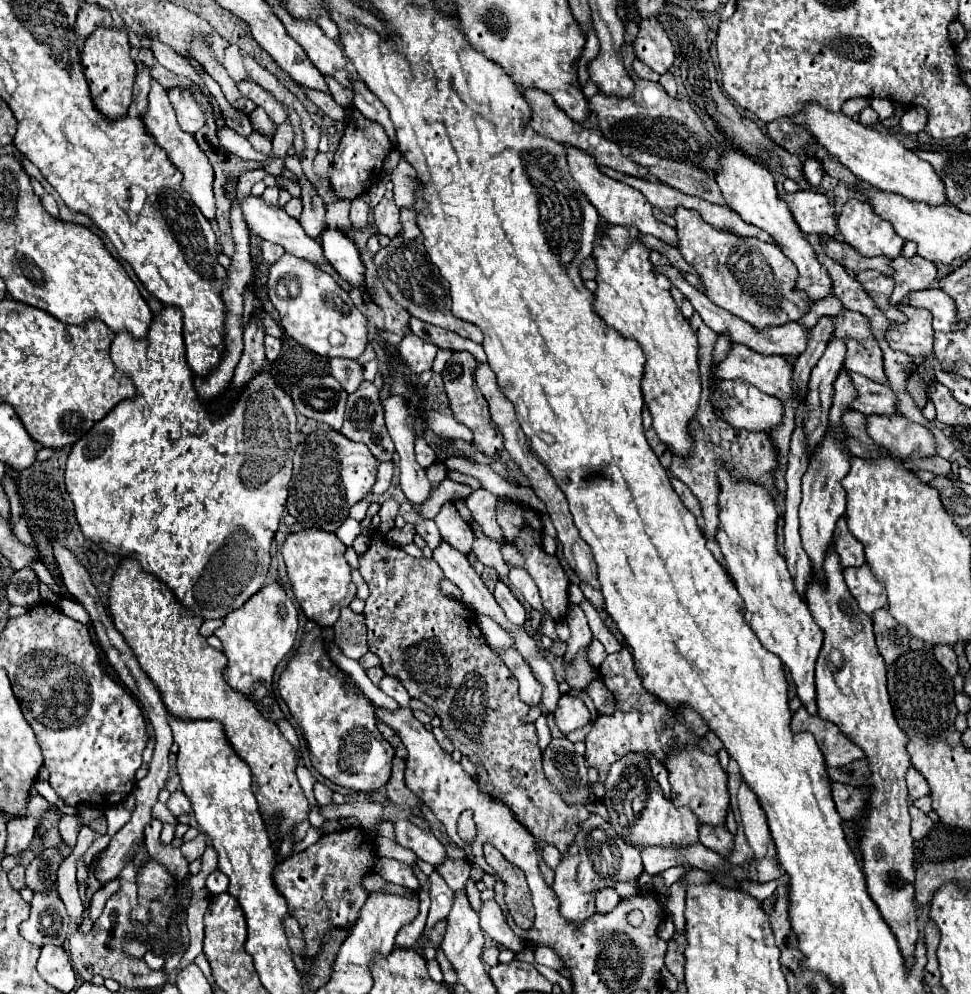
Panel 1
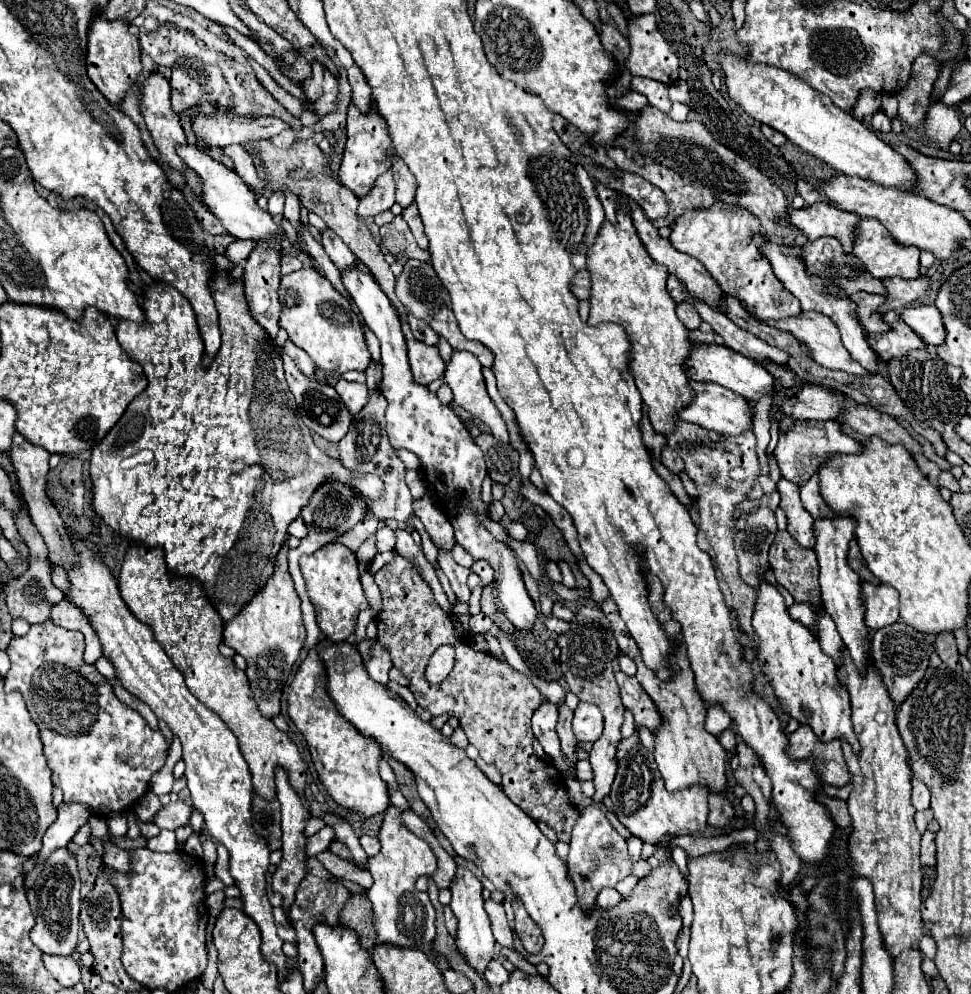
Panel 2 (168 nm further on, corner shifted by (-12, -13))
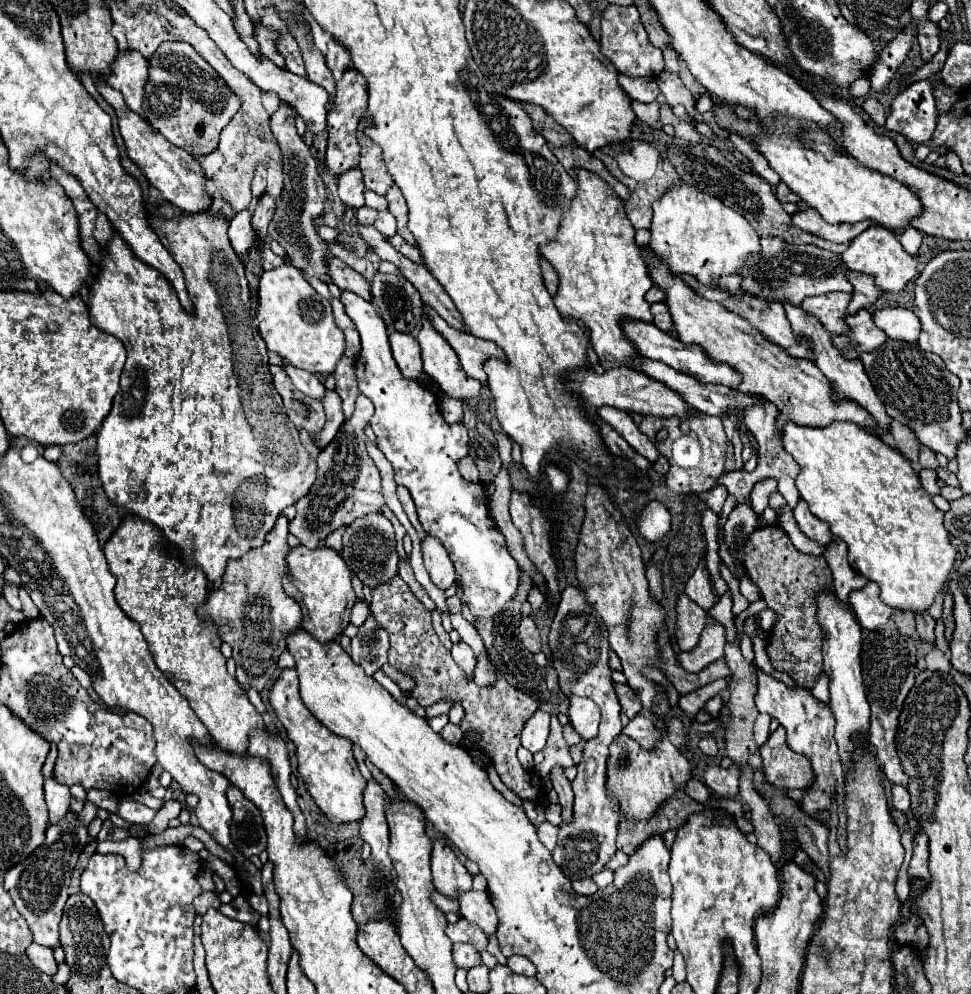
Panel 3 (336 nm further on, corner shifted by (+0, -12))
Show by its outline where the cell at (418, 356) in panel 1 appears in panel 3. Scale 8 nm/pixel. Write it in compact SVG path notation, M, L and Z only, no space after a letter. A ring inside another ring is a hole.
M391 333L389 335L393 359L397 361L401 373L407 379L417 379L423 373L421 367L421 347L411 333Z

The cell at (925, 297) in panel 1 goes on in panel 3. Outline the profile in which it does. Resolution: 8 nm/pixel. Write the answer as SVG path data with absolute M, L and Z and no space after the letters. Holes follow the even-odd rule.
M887 307L881 311L873 313L873 323L885 331L889 339L897 341L907 341L907 343L917 343L921 323L915 317L911 309L901 309L901 307Z

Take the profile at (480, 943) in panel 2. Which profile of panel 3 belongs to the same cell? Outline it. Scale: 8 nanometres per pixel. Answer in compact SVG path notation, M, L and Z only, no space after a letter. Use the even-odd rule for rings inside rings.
M435 839L433 841L433 855L431 855L431 871L433 871L433 883L439 893L457 899L457 891L469 891L473 875L467 871L467 867L457 859L453 847L447 843L447 839Z

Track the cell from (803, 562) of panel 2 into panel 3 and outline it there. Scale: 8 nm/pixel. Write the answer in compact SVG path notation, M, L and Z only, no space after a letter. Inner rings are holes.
M777 525L755 529L739 549L739 561L743 563L747 577L759 587L767 607L777 615L777 623L773 623L765 647L773 669L791 675L797 685L811 689L817 675L823 673L823 631L817 623L817 595L833 589L827 561L823 555L813 557L799 553L787 533Z

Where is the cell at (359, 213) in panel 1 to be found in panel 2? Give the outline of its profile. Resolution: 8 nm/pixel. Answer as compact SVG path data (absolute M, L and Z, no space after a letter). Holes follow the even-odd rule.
M385 172L373 186L373 190L359 200L357 214L359 218L373 218L383 210L389 210L395 204L395 186L393 174Z

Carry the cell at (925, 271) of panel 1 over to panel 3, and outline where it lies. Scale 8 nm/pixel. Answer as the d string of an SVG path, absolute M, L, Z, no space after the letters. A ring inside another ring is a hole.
M849 271L847 273L847 279L849 283L853 285L853 293L851 293L851 301L849 301L849 307L847 307L847 313L855 313L863 307L869 307L877 301L877 297L881 295L881 291L877 291L875 283L873 283L873 277L871 275L863 275L863 273L853 273Z

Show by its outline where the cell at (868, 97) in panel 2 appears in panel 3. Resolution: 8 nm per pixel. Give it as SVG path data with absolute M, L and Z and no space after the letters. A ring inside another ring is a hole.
M859 77L853 85L851 85L851 95L853 97L867 97L867 93L869 93L869 79L867 77Z

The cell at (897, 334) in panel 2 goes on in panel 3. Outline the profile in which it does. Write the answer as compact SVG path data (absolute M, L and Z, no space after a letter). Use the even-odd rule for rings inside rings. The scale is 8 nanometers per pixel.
M865 309L857 311L855 315L847 315L845 323L849 327L849 333L833 337L833 345L845 359L855 359L865 351L875 351L887 339L881 329L873 325L871 313L867 313Z

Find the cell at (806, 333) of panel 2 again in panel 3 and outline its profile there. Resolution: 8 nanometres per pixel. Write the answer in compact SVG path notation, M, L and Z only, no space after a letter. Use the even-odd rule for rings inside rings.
M691 275L683 277L683 281L685 281L689 287L693 287L697 295L701 295L701 297L705 297L705 299L711 299L711 301L719 301L721 305L729 307L731 311L739 313L739 315L741 315L743 319L747 319L753 327L757 327L765 337L769 337L769 339L775 341L779 347L783 347L787 355L791 355L791 357L801 357L801 359L811 359L811 355L813 355L811 343L809 343L807 339L803 339L801 343L797 343L797 339L795 339L793 331L791 331L791 325L789 325L789 321L787 321L787 317L785 317L785 309L783 309L781 303L773 303L773 305L769 307L763 299L759 299L759 297L755 297L755 295L749 295L749 293L745 293L745 291L737 291L737 295L729 295L729 291L725 291L723 287L717 287L717 285L701 285L701 283L699 283L697 279L693 279Z

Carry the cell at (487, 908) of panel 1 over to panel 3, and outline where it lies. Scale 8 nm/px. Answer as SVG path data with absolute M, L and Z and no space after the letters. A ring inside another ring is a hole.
M473 889L461 891L459 905L461 905L461 917L479 925L485 931L485 935L497 931L497 915L493 911L487 891L473 891Z

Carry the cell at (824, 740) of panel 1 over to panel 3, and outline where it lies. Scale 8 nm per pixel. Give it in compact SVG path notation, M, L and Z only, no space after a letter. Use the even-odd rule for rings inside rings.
M777 727L769 739L759 747L763 759L765 781L777 789L807 789L815 775L811 771L809 759L791 751L785 745L785 729Z

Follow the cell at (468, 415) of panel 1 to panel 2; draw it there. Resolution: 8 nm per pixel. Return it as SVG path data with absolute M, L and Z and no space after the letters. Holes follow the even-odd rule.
M453 352L451 356L451 362L447 364L445 368L445 382L449 384L449 388L453 390L453 400L455 404L459 404L463 410L467 410L473 418L481 420L489 434L495 436L497 442L509 442L509 432L507 432L507 426L497 410L497 406L493 404L493 400L489 398L487 390L485 390L485 380L483 380L483 374L481 374L481 364L479 360L471 354L471 352Z

